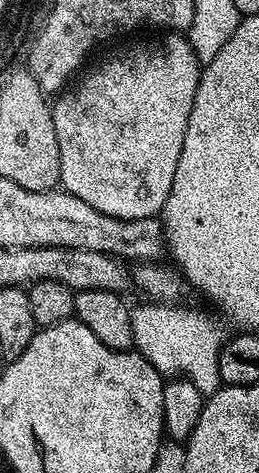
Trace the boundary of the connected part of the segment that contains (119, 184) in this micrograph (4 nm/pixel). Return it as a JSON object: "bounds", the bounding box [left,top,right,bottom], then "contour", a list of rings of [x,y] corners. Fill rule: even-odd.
{"bounds":[51,33,203,219],"contour":[[[165,33],[160,37],[162,39],[157,39],[154,43],[145,43],[142,47],[129,47],[122,55],[113,55],[110,59],[103,60],[98,67],[91,68],[92,66],[90,66],[72,86],[60,92],[51,103],[55,141],[59,141],[60,186],[69,194],[79,197],[79,201],[87,201],[87,205],[91,205],[91,209],[99,209],[99,213],[107,213],[107,217],[152,219],[160,216],[167,197],[171,193],[171,185],[175,181],[175,165],[179,165],[179,153],[183,153],[183,137],[187,133],[187,117],[191,117],[191,105],[195,101],[195,89],[201,80],[203,65],[195,57],[188,38],[184,34]]]}

